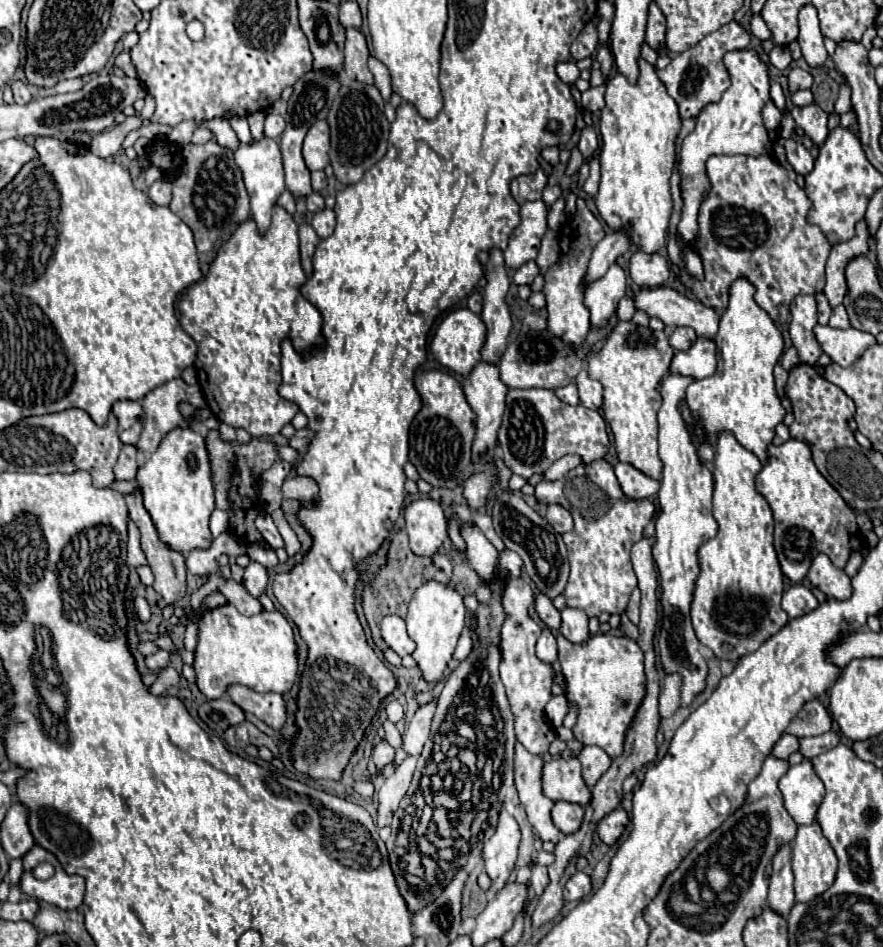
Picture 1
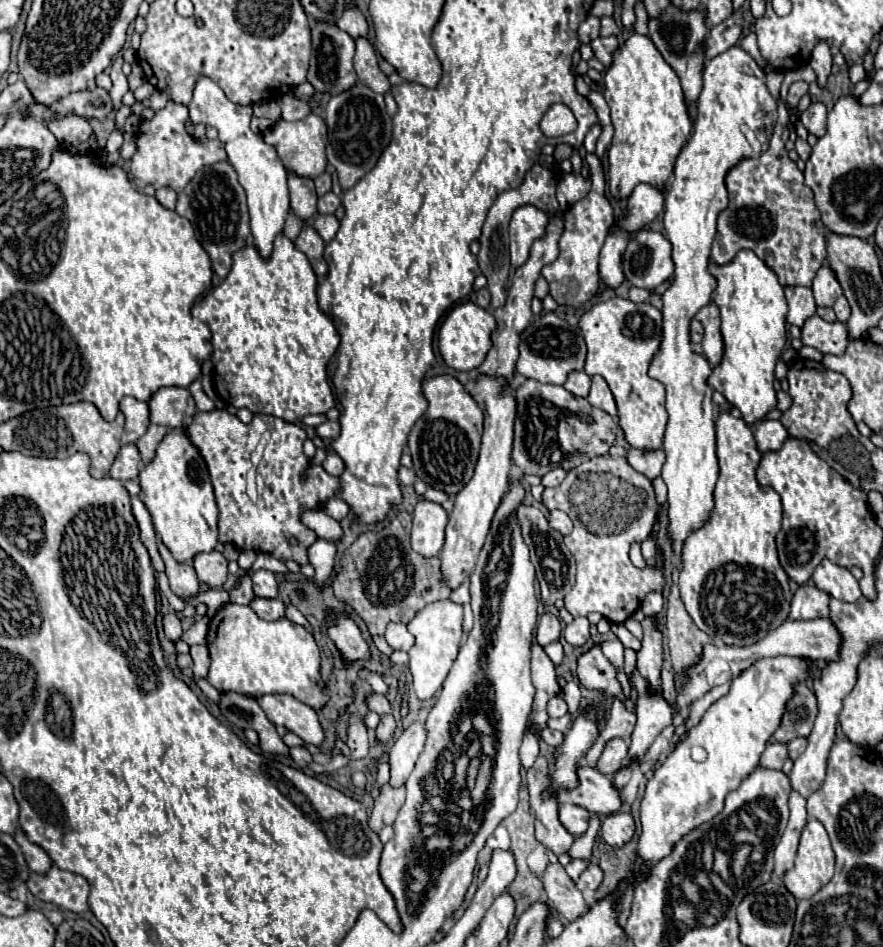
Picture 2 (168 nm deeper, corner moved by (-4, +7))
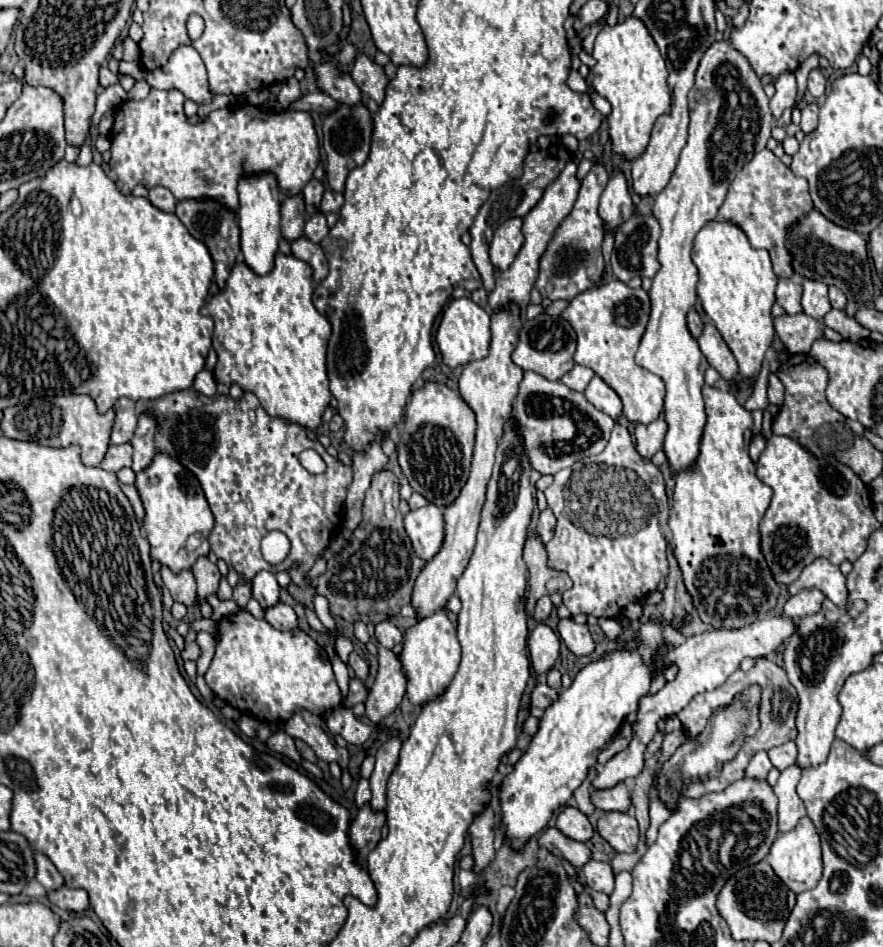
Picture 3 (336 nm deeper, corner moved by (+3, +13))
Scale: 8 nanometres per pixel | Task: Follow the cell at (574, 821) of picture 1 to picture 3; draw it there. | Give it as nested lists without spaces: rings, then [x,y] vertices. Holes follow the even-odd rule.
[[[564,807],[556,817],[556,829],[574,841],[588,841],[594,835],[594,829],[588,817],[576,807]]]

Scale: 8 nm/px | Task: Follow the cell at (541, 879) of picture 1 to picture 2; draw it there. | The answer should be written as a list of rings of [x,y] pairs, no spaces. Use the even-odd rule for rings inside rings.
[[[559,863],[549,865],[545,869],[541,881],[543,881],[543,889],[547,893],[549,905],[555,911],[559,911],[567,921],[573,921],[587,911],[585,899],[581,897],[573,879],[565,873],[565,869]]]

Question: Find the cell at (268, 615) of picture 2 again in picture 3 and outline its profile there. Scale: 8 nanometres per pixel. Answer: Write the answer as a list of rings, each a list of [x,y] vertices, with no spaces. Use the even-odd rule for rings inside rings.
[[[278,603],[270,609],[264,611],[266,613],[266,621],[282,631],[290,631],[290,629],[298,629],[298,617],[294,615],[294,609],[286,603]]]

